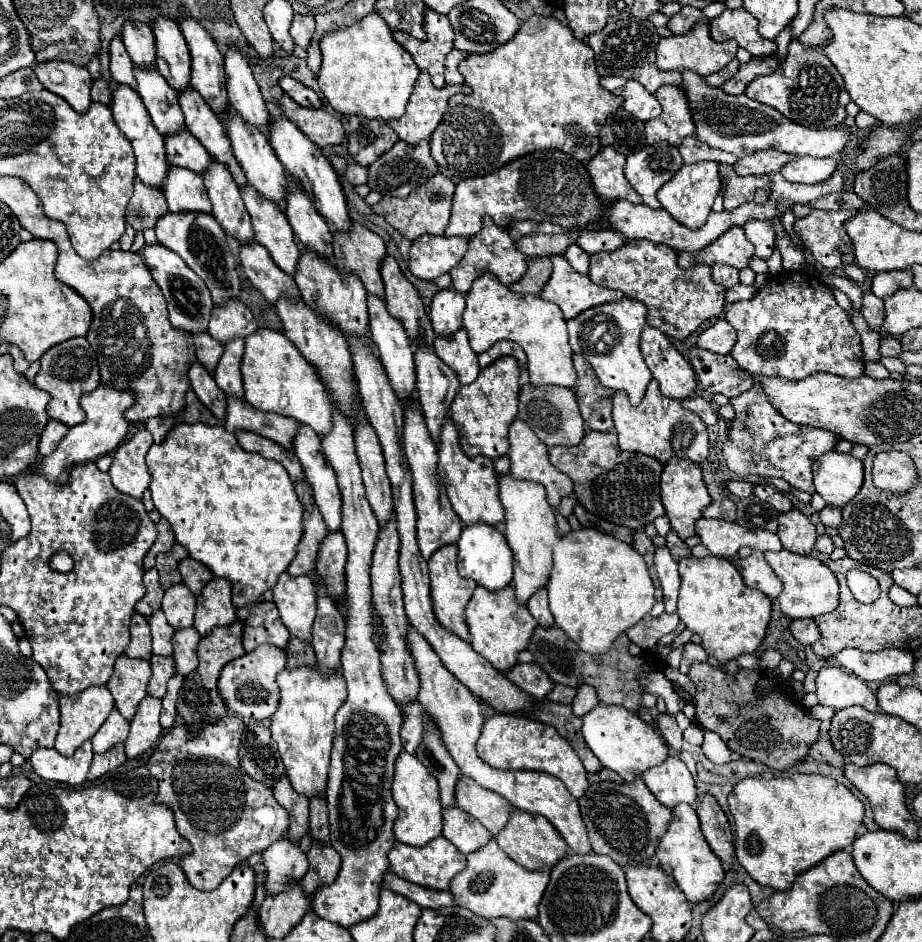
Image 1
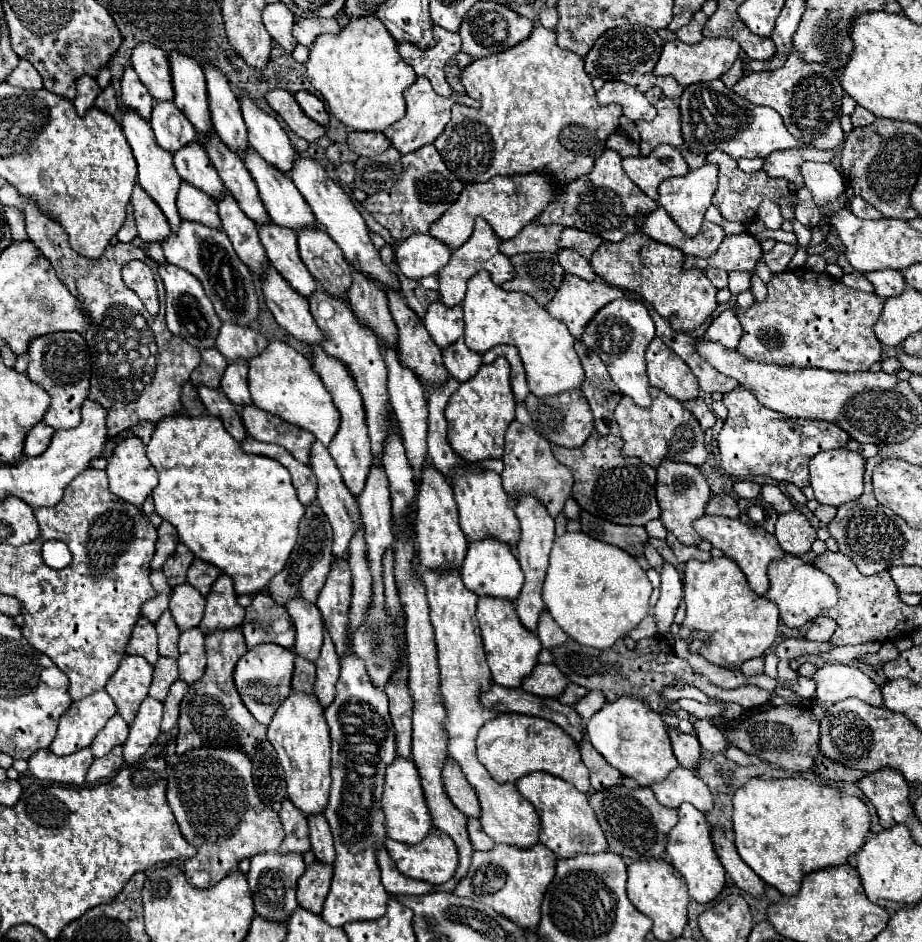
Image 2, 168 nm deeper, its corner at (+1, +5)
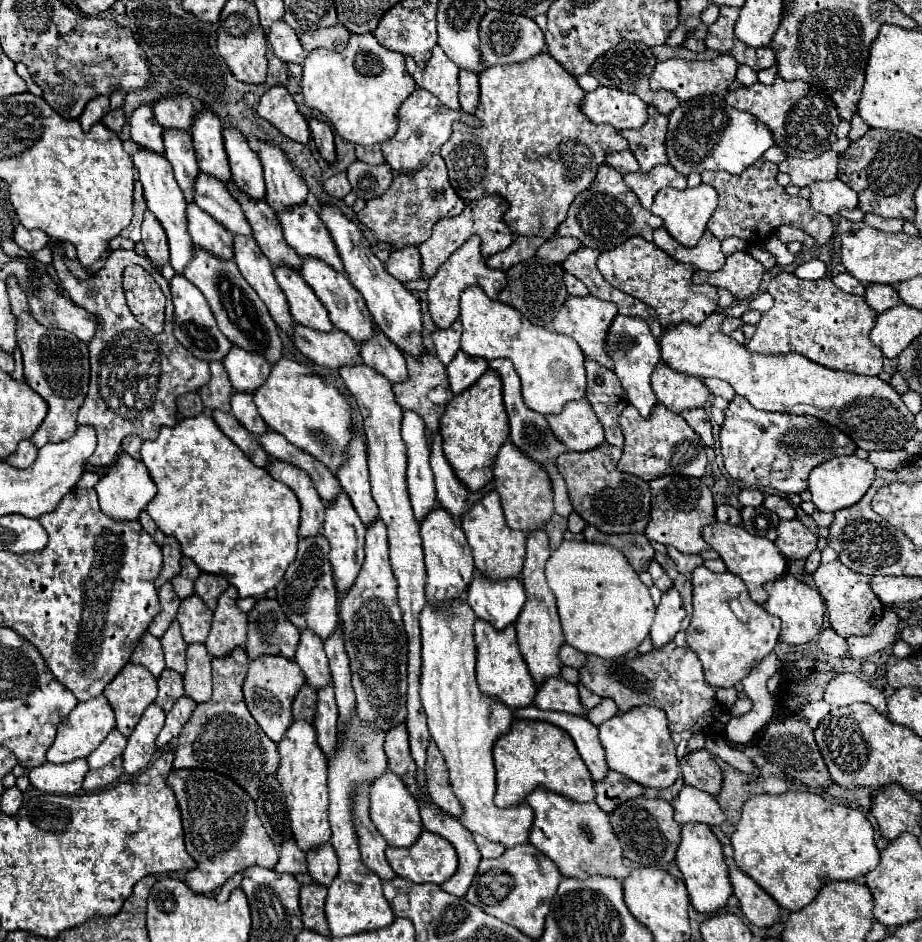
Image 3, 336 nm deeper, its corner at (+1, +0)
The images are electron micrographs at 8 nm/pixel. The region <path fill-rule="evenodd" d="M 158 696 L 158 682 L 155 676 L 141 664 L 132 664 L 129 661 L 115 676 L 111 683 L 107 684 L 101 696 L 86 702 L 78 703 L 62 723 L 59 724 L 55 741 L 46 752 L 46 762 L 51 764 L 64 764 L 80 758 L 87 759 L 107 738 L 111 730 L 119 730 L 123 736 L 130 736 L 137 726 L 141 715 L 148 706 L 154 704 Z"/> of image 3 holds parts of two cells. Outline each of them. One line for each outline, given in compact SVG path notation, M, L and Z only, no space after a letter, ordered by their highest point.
M129 661L107 684L102 695L109 702L116 719L116 730L123 736L130 736L141 715L154 704L158 696L158 682L155 676L141 664Z
M103 695L94 699L86 700L86 702L78 703L69 713L62 723L59 724L55 741L46 752L46 762L51 764L64 764L73 762L80 758L87 759L89 754L93 752L107 738L111 730L116 729L116 719L109 702Z

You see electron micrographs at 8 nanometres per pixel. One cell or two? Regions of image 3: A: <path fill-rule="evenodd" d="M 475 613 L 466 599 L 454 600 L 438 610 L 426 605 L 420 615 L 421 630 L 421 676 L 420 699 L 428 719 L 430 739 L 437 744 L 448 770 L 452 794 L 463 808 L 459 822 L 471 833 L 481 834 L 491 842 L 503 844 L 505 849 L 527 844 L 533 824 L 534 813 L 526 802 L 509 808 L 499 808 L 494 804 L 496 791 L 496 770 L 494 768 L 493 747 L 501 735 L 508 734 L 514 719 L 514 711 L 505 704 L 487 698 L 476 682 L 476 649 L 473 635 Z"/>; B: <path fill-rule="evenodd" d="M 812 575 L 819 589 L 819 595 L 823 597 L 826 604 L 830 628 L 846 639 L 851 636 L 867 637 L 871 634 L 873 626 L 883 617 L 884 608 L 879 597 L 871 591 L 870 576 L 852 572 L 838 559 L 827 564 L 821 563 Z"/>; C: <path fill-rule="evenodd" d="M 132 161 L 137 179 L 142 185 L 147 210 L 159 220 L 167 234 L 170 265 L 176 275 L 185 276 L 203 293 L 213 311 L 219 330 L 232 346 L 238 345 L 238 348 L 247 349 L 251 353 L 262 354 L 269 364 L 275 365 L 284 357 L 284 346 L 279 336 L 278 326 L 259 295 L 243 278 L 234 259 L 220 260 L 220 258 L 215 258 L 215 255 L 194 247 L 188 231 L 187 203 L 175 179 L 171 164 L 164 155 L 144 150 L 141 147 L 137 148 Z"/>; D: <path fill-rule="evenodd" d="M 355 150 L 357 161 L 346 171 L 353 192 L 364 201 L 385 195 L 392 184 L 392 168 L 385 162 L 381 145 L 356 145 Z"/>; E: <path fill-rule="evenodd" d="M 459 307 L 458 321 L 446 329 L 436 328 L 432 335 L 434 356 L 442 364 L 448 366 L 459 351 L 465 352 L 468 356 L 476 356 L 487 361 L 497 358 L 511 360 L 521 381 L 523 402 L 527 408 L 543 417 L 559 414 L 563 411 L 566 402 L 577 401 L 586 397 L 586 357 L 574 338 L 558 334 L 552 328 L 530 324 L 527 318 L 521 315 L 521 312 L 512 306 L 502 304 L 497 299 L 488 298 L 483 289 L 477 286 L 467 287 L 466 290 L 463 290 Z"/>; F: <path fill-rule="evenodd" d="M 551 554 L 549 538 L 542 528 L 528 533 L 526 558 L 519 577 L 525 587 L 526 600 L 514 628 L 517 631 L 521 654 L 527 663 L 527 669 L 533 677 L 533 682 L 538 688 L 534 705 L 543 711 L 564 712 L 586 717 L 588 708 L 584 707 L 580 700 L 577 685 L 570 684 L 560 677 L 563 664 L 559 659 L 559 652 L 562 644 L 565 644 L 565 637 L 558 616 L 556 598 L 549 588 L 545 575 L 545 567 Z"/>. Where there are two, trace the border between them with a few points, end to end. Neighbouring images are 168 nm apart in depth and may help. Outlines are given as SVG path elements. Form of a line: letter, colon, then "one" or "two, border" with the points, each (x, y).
A: one
B: one
C: two, border (194, 247), (193, 254), (182, 275)
D: two, border (357, 160), (359, 159), (373, 165), (385, 164)
E: two, border (459, 320), (461, 325), (460, 350)
F: two, border (559, 677), (550, 676), (538, 689)

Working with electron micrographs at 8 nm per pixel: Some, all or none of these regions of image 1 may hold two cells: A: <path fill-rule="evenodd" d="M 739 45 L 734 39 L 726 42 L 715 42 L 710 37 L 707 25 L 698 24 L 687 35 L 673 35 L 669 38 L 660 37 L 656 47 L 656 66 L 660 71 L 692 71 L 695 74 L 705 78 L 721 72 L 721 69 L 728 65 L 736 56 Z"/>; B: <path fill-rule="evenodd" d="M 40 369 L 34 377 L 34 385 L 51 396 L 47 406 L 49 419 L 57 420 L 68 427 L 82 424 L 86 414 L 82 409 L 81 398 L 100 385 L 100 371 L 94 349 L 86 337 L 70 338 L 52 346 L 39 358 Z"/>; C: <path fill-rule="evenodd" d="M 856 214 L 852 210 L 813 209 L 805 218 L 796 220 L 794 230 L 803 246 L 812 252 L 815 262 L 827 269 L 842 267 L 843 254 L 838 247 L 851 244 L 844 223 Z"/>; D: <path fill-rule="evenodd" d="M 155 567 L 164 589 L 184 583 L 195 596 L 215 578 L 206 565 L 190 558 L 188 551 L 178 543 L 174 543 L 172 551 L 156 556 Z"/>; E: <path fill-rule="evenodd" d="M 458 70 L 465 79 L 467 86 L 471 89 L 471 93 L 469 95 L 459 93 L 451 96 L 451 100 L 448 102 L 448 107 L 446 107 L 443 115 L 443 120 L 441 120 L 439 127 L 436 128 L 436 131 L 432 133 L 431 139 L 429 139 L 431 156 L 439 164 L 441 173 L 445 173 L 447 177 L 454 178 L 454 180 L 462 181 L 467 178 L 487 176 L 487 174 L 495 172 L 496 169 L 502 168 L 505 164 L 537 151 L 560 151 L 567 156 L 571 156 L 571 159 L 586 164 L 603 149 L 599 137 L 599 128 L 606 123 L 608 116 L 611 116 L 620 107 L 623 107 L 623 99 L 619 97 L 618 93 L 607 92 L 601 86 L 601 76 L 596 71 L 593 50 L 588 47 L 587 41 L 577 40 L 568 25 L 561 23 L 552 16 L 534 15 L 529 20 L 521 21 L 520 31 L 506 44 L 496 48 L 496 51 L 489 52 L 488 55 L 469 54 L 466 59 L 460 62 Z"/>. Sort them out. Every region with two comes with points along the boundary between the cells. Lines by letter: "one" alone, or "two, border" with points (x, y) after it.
A: one
B: one
C: one
D: two, border (188, 557), (183, 559), (178, 565), (179, 574), (183, 582)
E: one

